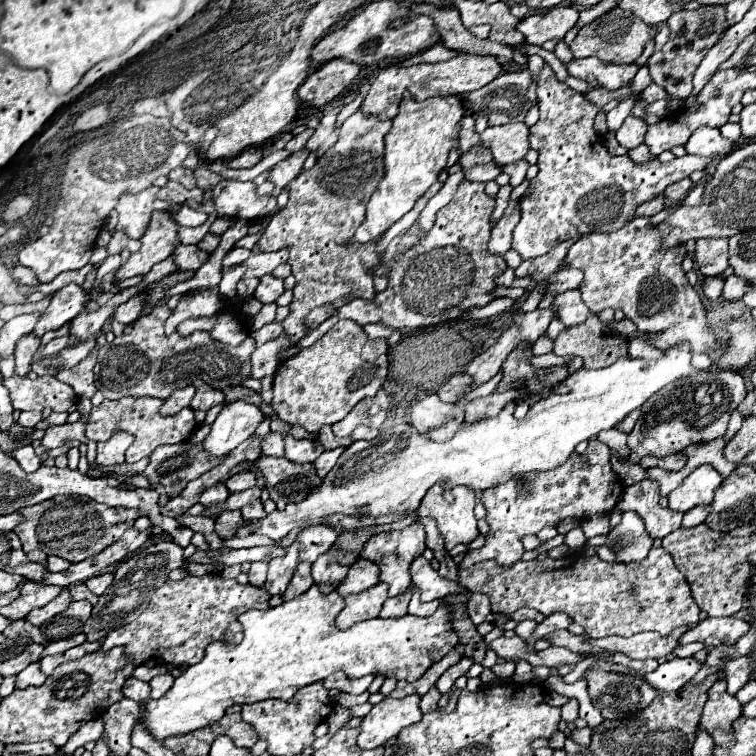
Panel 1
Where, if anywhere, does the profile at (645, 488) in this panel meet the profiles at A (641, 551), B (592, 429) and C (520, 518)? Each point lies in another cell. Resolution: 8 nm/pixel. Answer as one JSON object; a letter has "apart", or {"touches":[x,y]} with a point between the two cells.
{"A":{"touches":[643,521]},"B":"apart","C":{"touches":[619,497]}}

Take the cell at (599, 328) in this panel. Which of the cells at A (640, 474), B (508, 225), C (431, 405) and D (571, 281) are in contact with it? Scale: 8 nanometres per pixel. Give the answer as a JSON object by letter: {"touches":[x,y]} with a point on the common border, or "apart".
{"A":"apart","B":"apart","C":"apart","D":"apart"}

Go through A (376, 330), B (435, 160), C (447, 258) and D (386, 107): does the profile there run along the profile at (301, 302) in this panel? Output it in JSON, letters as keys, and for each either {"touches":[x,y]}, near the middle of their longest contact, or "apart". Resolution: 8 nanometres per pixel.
{"A":"apart","B":{"touches":[374,192]},"C":{"touches":[357,298]},"D":{"touches":[372,116]}}

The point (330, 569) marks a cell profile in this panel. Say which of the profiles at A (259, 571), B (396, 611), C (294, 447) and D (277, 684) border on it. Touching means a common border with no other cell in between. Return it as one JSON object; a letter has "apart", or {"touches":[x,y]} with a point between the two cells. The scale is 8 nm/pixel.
{"A":"apart","B":"apart","C":"apart","D":{"touches":[322,590]}}

